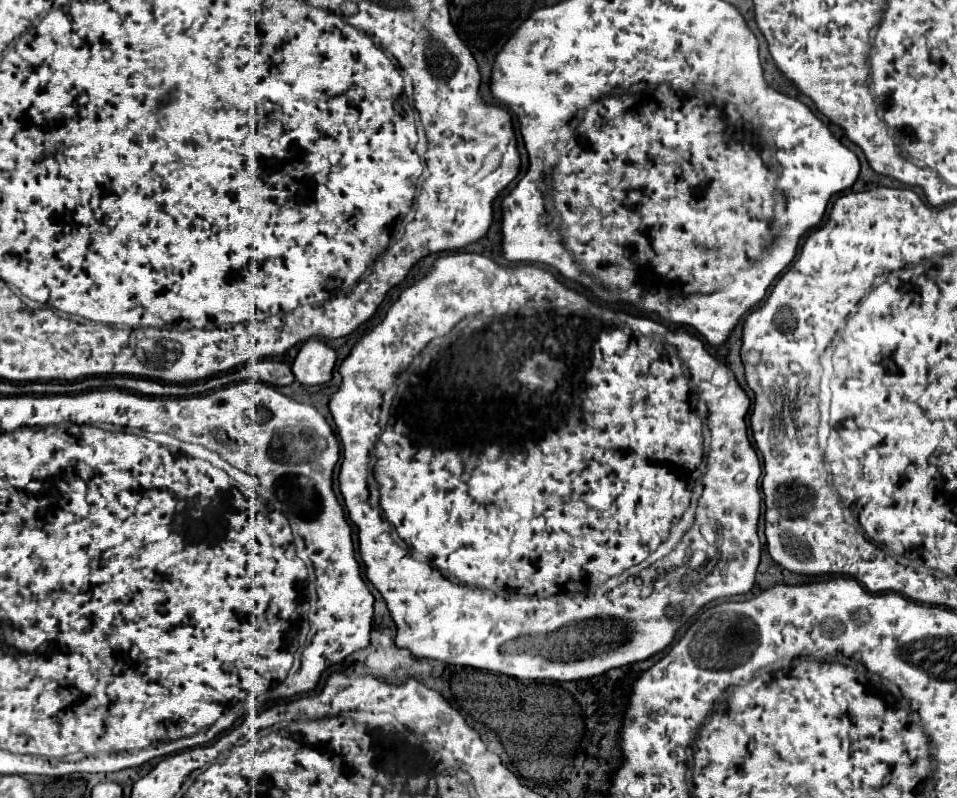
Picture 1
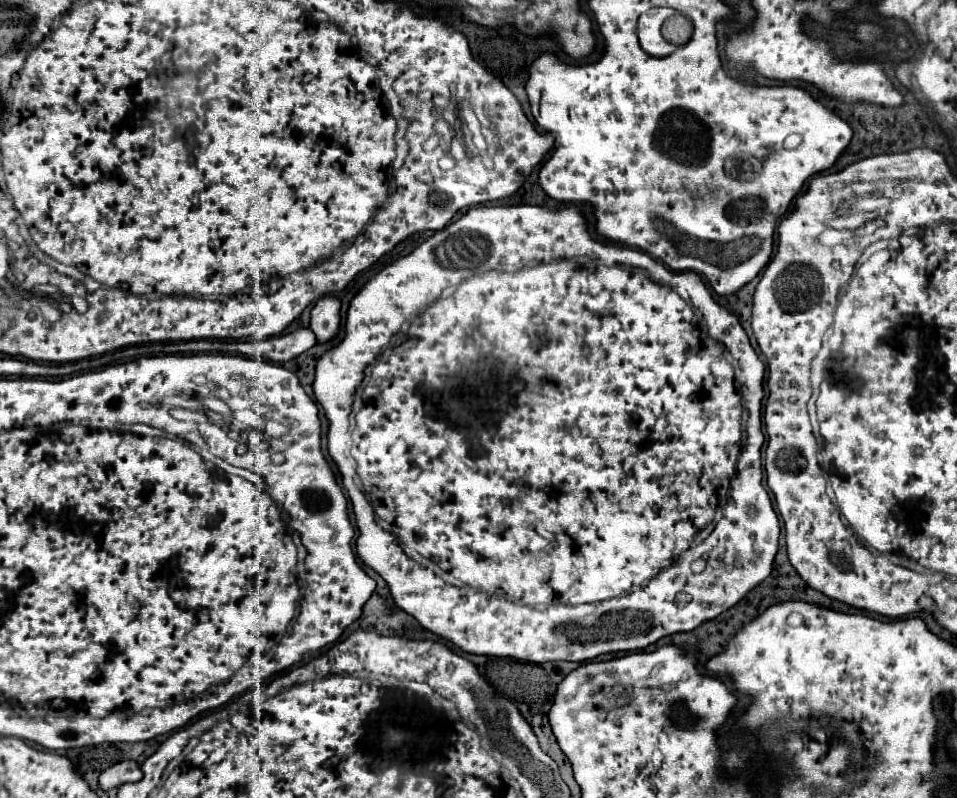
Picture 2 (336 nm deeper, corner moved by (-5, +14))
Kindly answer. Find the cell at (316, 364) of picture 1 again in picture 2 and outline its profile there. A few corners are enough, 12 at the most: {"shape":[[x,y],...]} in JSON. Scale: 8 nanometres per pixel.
{"shape":[[321,298],[311,310],[319,344],[331,342],[341,326],[339,298]]}

